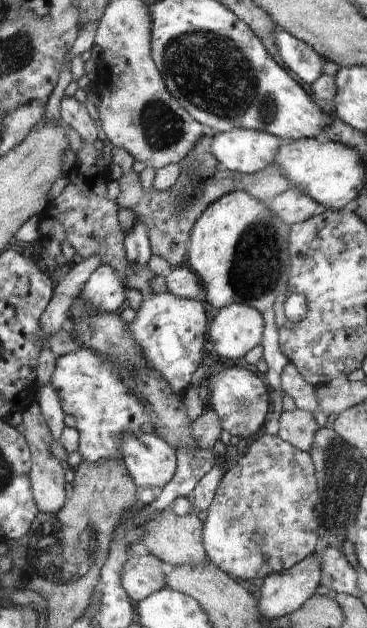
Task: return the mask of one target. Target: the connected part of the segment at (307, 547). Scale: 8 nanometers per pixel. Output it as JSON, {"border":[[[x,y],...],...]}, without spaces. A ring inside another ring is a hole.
{"border":[[[263,432],[250,442],[247,452],[224,473],[214,501],[204,521],[204,546],[210,562],[229,576],[253,581],[273,573],[289,570],[318,547],[317,483],[313,459],[308,452],[285,442],[278,434]]]}

